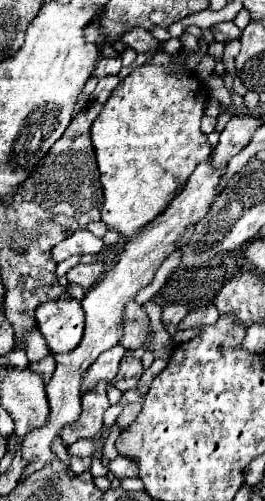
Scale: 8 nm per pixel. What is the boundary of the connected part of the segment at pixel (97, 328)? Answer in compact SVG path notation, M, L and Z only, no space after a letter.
M206 162L198 164L196 170L190 174L186 186L182 188L182 192L168 204L168 208L152 222L148 222L136 236L132 236L132 240L128 240L124 244L124 250L120 254L120 260L118 264L106 272L98 284L94 284L84 300L82 300L82 308L86 312L86 326L84 326L84 336L78 344L78 348L74 348L72 352L66 352L66 354L54 354L56 358L56 370L50 378L50 382L46 384L46 396L48 396L48 402L50 402L50 414L48 414L48 420L44 426L40 428L32 428L24 440L22 440L22 458L28 462L22 476L20 476L20 482L24 482L30 474L42 470L46 464L50 464L56 454L52 452L52 440L56 436L60 436L62 428L68 426L68 424L76 424L76 420L80 418L82 414L82 408L80 408L80 380L84 376L84 372L88 370L90 364L94 364L94 360L104 354L106 350L110 350L112 346L118 344L118 338L120 338L120 308L128 302L128 300L134 300L136 292L144 286L148 286L158 270L158 266L162 264L162 260L174 252L174 242L180 238L180 232L184 232L184 228L188 224L194 224L198 220L202 220L210 208L210 204L214 202L212 200L212 192L216 188L216 180L220 180L220 176L224 174L224 168L212 172L212 166Z

